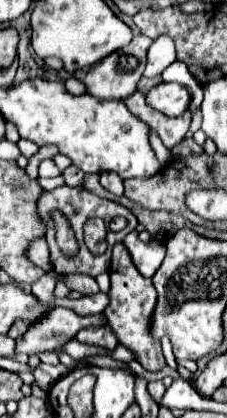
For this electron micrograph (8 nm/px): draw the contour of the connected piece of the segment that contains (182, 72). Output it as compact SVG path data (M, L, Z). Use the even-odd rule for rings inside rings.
M173 61L171 67L167 67L163 71L163 81L175 81L179 85L183 85L185 89L189 89L191 93L191 105L189 105L189 111L199 111L199 105L203 101L203 89L199 85L199 81L193 77L193 73L189 71L189 67L183 63L183 61Z

